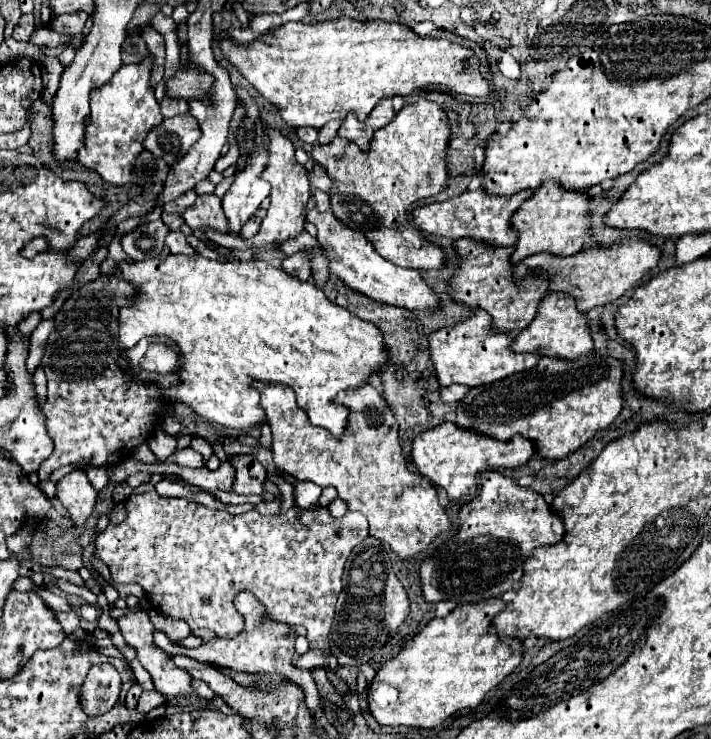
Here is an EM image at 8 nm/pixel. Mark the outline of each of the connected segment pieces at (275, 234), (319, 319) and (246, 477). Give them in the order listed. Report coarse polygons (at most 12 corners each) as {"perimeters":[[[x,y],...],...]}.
{"perimeters":[[[270,128],[270,208],[258,234],[212,242],[238,250],[272,250],[304,232],[308,172],[294,146]],[[126,260],[120,346],[176,340],[166,398],[230,430],[286,384],[336,440],[378,326],[266,262]],[[232,454],[232,492],[262,494],[266,470],[252,454]]]}

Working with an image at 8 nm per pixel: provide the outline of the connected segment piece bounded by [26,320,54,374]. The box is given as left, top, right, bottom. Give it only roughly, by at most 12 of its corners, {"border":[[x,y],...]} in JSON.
{"border":[[44,320],[32,332],[26,358],[28,374],[40,366],[40,358],[54,328]]}

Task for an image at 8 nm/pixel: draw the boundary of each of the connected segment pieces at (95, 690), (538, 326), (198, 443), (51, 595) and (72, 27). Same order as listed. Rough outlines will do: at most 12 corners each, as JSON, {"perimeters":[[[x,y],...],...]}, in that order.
{"perimeters":[[[94,664],[80,692],[88,716],[108,712],[120,694],[118,670]],[[550,292],[514,352],[576,360],[594,350],[574,296]],[[194,438],[190,446],[202,454],[204,462],[212,456],[212,444]],[[42,590],[44,602],[56,612],[72,612],[72,606],[64,596]],[[86,12],[60,14],[52,20],[58,34],[72,40],[60,44],[78,52],[84,42],[82,34]]]}

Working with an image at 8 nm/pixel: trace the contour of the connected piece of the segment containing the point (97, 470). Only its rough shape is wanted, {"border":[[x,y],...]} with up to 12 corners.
{"border":[[89,466],[86,474],[97,492],[109,482],[105,467]]}

